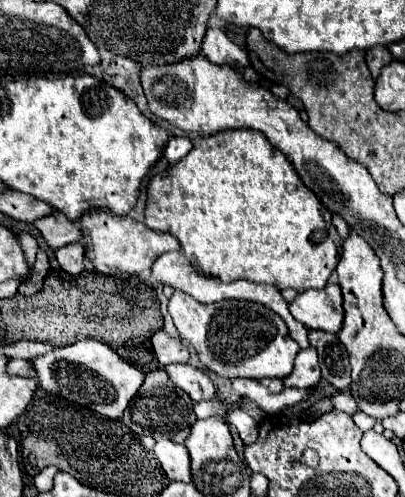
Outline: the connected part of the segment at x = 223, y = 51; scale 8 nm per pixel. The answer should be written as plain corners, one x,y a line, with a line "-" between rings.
208,29
202,41
202,53
206,53
206,57
212,63
228,63
228,65
248,65
248,55
246,51
242,51
238,45
234,45
226,33
222,29

